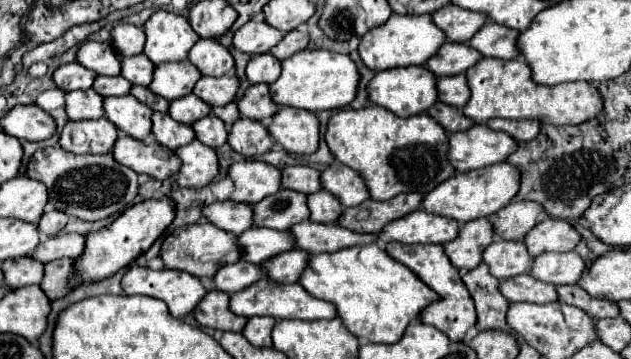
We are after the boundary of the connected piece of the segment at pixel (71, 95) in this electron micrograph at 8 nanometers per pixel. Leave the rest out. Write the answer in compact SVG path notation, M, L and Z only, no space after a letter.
M93 89L65 93L65 113L67 113L69 121L103 117L101 103L103 103L103 97L97 95Z

